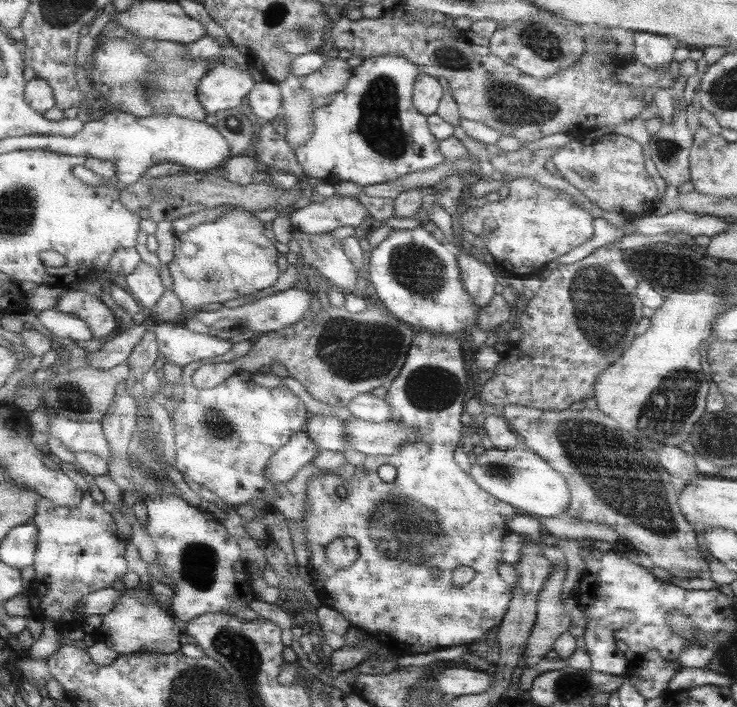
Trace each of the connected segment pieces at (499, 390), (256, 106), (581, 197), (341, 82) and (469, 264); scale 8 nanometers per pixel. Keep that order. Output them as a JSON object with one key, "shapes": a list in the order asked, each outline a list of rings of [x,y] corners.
{"shapes":[[[[605,244],[577,264],[559,264],[555,270],[551,270],[551,276],[543,280],[541,288],[535,292],[535,298],[529,300],[529,308],[519,316],[521,332],[515,334],[515,346],[519,348],[519,352],[523,352],[523,358],[511,358],[507,350],[497,364],[493,378],[485,382],[485,386],[479,390],[479,398],[485,404],[493,404],[493,408],[497,408],[499,412],[507,404],[523,404],[547,412],[563,412],[569,410],[573,402],[595,398],[595,382],[601,372],[619,362],[627,354],[631,344],[637,340],[635,330],[639,330],[639,320],[643,322],[645,306],[639,300],[637,290],[639,278],[629,268],[629,264],[625,264],[623,250],[619,248],[619,244]]],[[[263,80],[261,84],[255,84],[245,104],[245,108],[253,112],[253,118],[259,124],[275,120],[279,116],[281,106],[283,106],[283,92],[279,82],[273,80]]],[[[547,148],[547,150],[517,150],[517,152],[503,152],[503,156],[495,156],[491,162],[497,168],[497,172],[503,174],[505,182],[513,182],[517,178],[535,178],[541,186],[551,190],[561,190],[565,194],[569,194],[581,208],[589,210],[595,218],[607,218],[609,222],[613,222],[615,226],[619,226],[619,230],[623,228],[625,232],[629,232],[629,218],[617,214],[617,212],[605,212],[599,206],[595,206],[591,200],[587,200],[587,196],[577,190],[575,186],[571,186],[569,182],[563,180],[563,176],[553,176],[549,174],[543,164],[549,162],[551,158],[555,158],[557,148]]],[[[341,56],[337,60],[327,60],[327,64],[319,72],[305,78],[305,88],[307,92],[311,92],[315,100],[321,100],[333,94],[337,96],[341,90],[349,86],[353,72],[355,68],[351,68],[351,64],[347,62],[347,56]]],[[[463,250],[463,254],[459,256],[459,266],[461,266],[461,278],[465,290],[479,306],[479,312],[485,310],[485,306],[489,306],[489,302],[497,296],[495,284],[503,282],[503,278],[495,274],[495,270],[491,270],[481,260],[467,254],[467,250]]]]}

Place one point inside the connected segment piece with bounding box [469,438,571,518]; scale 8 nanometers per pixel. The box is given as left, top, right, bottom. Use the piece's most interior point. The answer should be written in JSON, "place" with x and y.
{"place":[520,477]}

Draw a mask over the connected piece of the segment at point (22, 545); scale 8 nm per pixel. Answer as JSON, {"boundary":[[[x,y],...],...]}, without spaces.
{"boundary":[[[31,522],[27,526],[15,528],[1,546],[1,562],[13,566],[13,568],[29,568],[35,566],[39,550],[39,528]]]}

